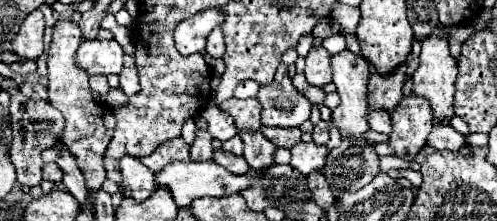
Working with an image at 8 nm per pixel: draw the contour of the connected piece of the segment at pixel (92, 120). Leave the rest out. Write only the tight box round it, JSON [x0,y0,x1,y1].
[47,20,115,204]

